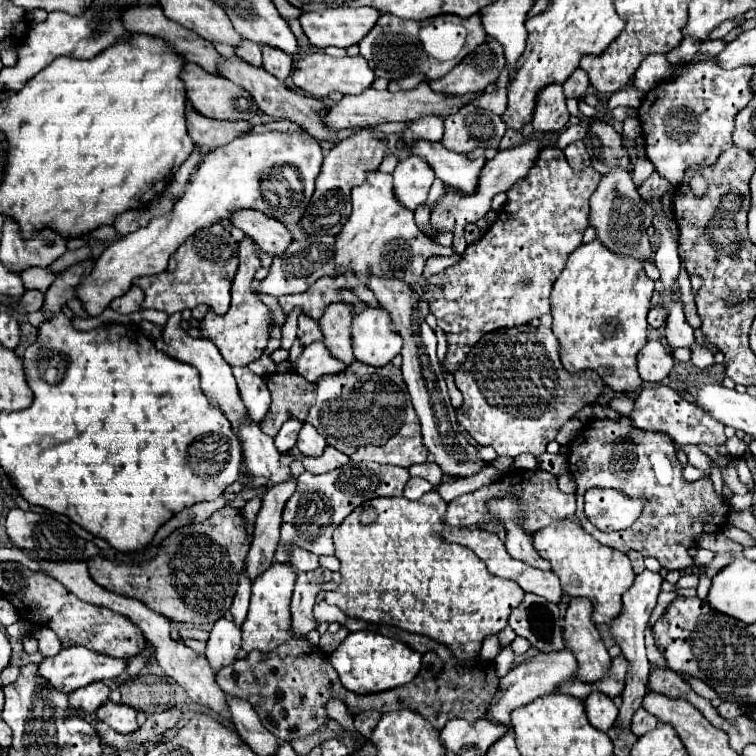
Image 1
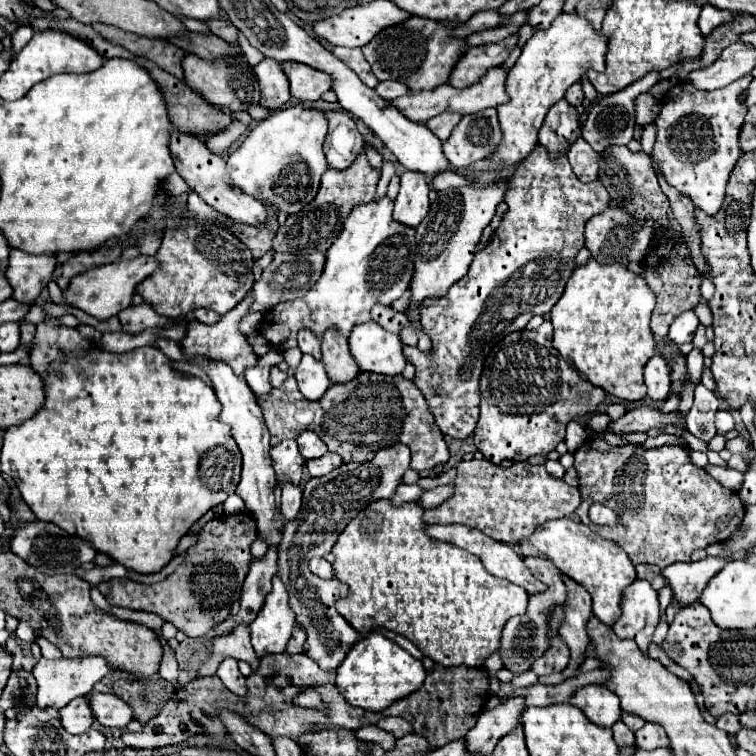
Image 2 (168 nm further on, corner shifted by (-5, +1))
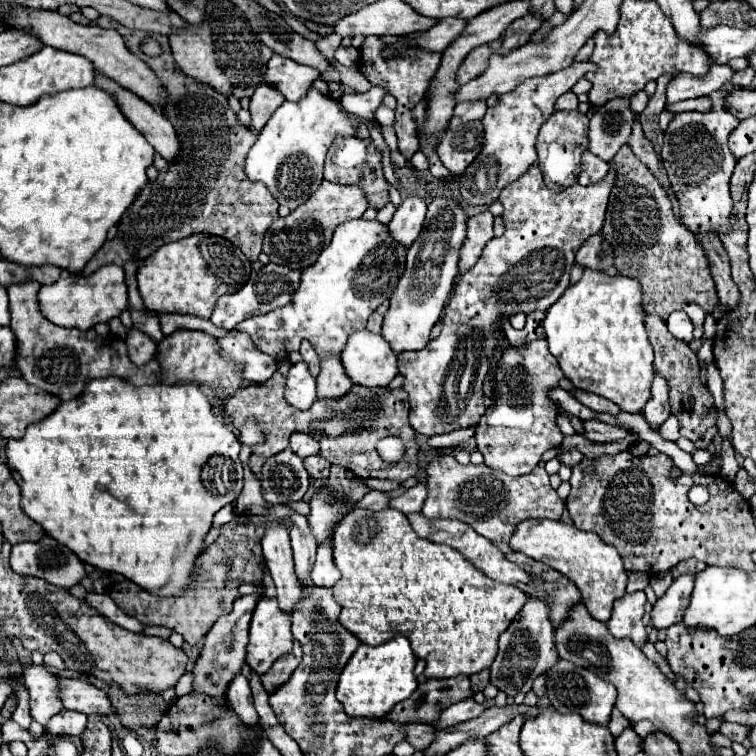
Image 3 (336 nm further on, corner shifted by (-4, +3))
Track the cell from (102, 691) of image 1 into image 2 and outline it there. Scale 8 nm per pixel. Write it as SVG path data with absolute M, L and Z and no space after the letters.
M77 697L77 699L73 699L69 705L65 705L65 707L59 711L59 715L61 715L61 723L63 723L65 731L75 733L75 735L87 731L87 729L93 725L93 721L95 721L87 697Z

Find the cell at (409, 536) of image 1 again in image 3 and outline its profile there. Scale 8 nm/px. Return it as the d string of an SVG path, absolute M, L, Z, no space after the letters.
M356 509L352 513L348 513L342 523L338 525L336 533L334 533L334 563L336 567L340 569L342 573L342 579L332 587L332 593L334 593L334 601L340 605L340 615L338 615L338 623L350 631L354 637L358 637L360 643L366 643L366 645L382 645L386 641L390 641L392 637L406 637L412 645L412 651L418 659L426 661L426 669L424 669L424 675L428 679L448 679L448 677L454 677L454 675L474 675L482 669L490 669L494 657L496 657L496 651L498 651L498 637L502 635L502 631L506 631L506 627L514 621L514 617L518 615L518 611L524 607L526 603L526 593L522 589L518 589L516 585L502 585L502 583L496 583L494 579L488 579L486 575L482 575L472 563L468 563L462 555L458 555L456 549L448 547L448 545L436 545L432 541L426 541L426 539L420 539L414 529L410 527L410 521L404 513L396 511L396 509L382 509L378 513L374 511L368 511L368 509Z

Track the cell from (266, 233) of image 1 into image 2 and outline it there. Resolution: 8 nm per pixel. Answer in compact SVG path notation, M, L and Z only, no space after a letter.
M173 133L171 135L171 153L175 157L175 167L177 167L177 173L187 181L189 187L193 187L199 197L209 203L213 209L217 209L219 213L227 215L229 219L233 221L239 221L239 223L245 223L245 225L253 225L253 227L259 227L261 223L267 221L267 209L261 201L249 197L249 195L243 195L237 187L231 187L227 183L227 173L225 173L225 161L211 153L201 139L193 137L193 135L187 135L187 133Z

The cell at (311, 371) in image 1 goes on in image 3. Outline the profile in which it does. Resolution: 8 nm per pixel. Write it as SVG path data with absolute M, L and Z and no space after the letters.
M304 361L296 363L290 367L290 371L286 373L286 403L290 403L292 407L300 407L310 409L312 403L316 401L316 381L310 375L308 367Z

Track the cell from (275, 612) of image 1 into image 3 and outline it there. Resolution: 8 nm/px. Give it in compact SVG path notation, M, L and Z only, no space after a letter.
M262 597L250 623L250 641L246 645L246 663L254 673L264 675L278 657L290 653L294 643L290 615L282 613L276 599Z

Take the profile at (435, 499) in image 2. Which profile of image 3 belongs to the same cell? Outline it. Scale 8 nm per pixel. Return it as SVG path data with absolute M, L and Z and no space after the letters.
M418 483L416 487L406 489L406 493L398 495L398 497L392 497L390 499L390 507L408 515L408 513L420 511L424 499L426 499L426 485L424 483Z

